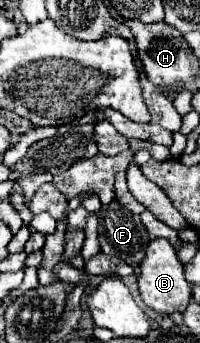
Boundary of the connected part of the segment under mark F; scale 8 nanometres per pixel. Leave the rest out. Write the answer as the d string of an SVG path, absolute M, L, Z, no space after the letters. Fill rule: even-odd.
M117 202L101 206L99 218L99 242L107 256L117 256L127 264L139 264L143 260L149 236L141 218L129 214L129 210Z

